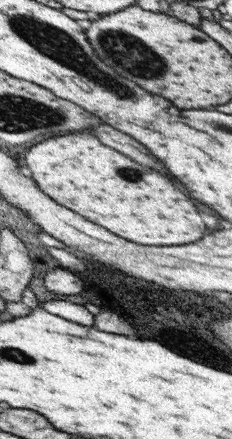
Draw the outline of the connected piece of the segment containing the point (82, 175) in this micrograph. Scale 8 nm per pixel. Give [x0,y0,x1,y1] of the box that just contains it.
[24,131,206,246]

